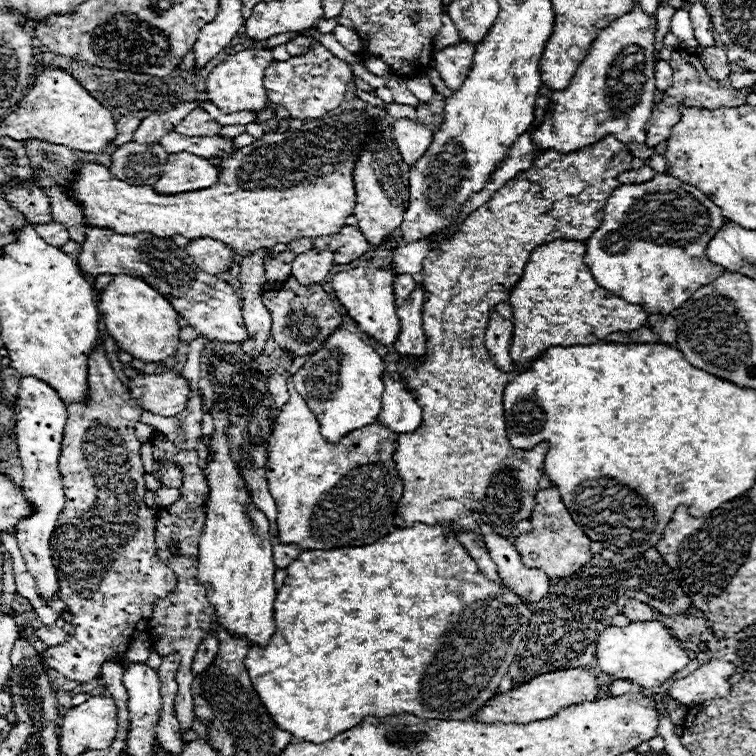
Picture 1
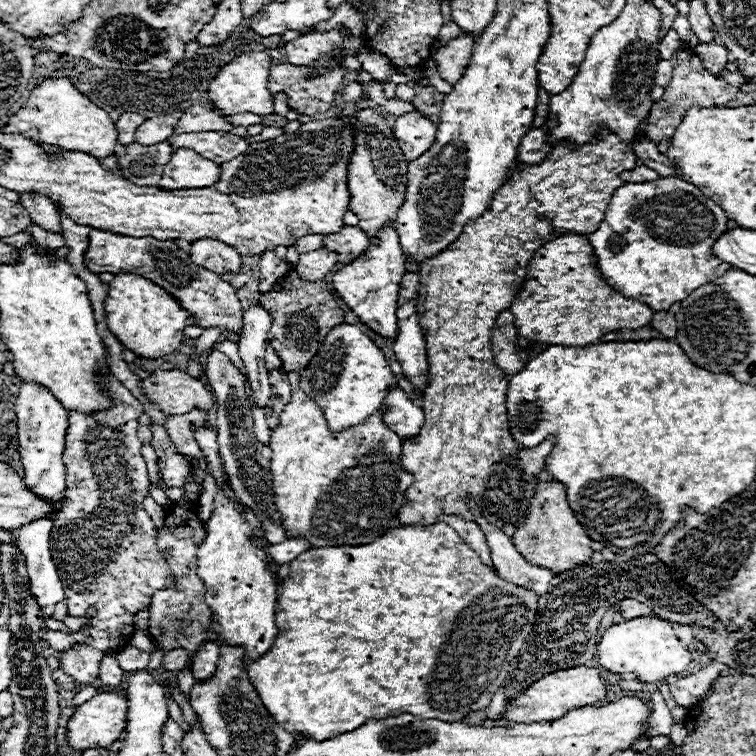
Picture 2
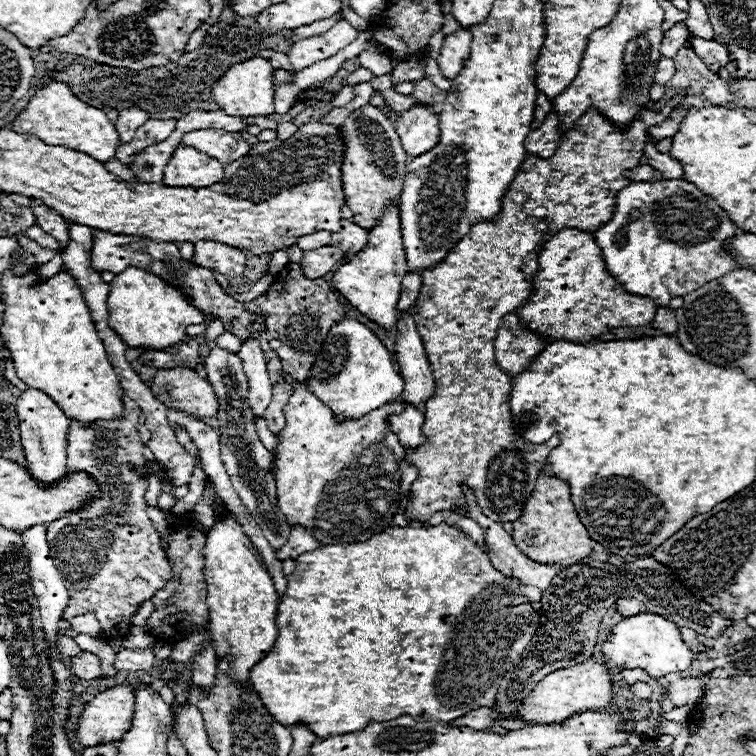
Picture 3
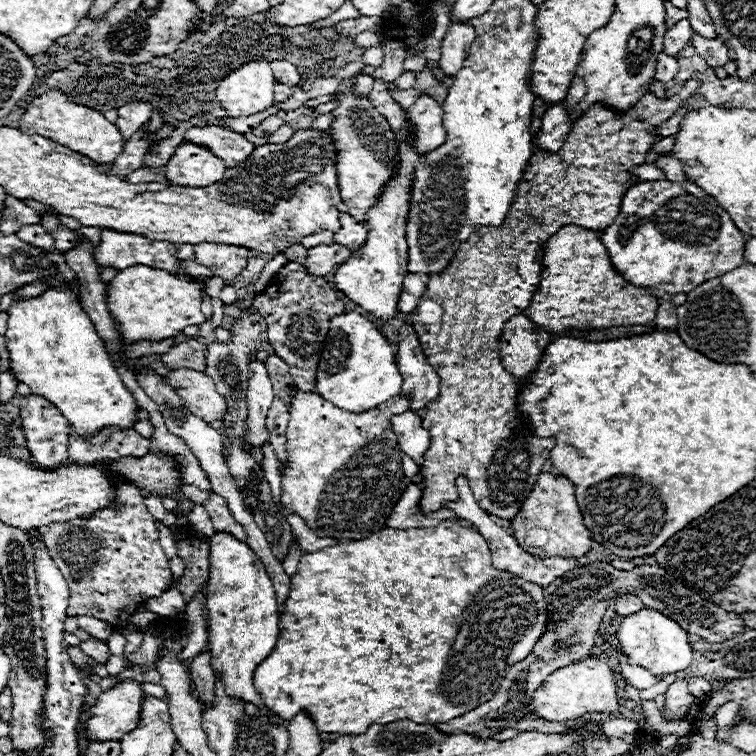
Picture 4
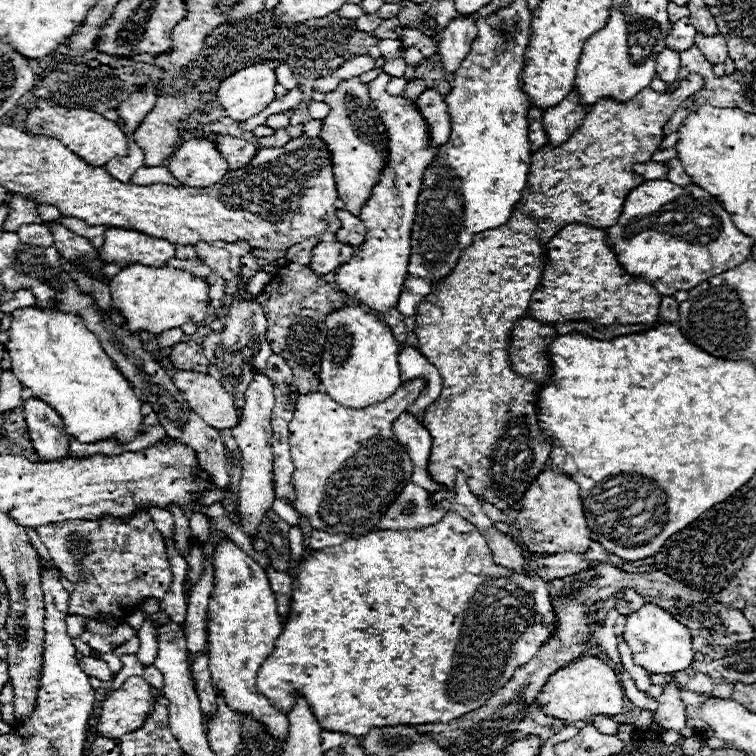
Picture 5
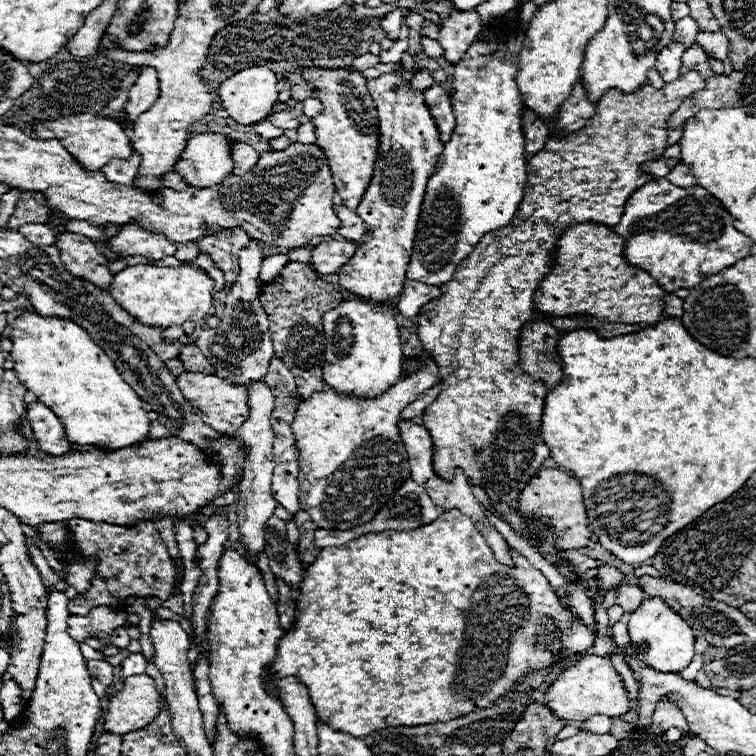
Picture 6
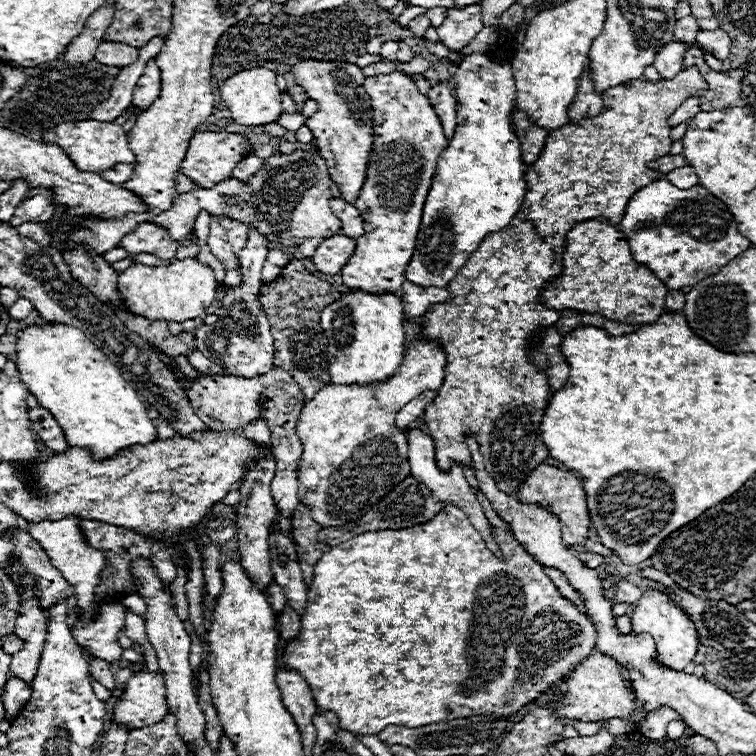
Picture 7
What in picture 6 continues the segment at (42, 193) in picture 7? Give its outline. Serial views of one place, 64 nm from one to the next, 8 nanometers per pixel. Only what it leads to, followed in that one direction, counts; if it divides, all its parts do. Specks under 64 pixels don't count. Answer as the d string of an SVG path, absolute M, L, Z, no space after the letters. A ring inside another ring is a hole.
M24 192L22 198L16 204L14 214L10 216L6 228L20 228L20 224L28 224L28 220L36 220L36 222L48 222L50 218L50 208L44 200L44 196L40 196L40 192Z

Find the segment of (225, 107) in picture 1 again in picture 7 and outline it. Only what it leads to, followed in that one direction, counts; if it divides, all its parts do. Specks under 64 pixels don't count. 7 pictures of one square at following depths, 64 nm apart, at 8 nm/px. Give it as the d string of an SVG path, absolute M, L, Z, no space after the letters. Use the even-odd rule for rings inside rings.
M250 68L246 72L238 72L232 78L224 80L220 86L220 94L232 118L244 126L264 126L276 122L282 110L282 92L276 86L276 74L268 68Z

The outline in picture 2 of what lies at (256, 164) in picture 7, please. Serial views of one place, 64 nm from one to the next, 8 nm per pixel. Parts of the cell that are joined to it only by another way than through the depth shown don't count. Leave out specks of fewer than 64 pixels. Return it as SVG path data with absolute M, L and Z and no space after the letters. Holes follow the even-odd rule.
M192 132L174 134L168 138L174 148L190 148L216 164L224 164L248 150L248 142L242 136L230 132Z

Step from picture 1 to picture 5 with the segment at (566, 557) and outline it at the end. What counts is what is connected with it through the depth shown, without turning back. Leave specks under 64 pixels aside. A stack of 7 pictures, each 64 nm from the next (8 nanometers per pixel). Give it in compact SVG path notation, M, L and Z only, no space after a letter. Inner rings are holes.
M544 470L530 484L528 492L520 500L520 510L516 516L516 528L520 532L520 540L534 554L560 554L560 552L576 552L582 554L590 548L590 530L586 524L580 490L578 484L566 474Z

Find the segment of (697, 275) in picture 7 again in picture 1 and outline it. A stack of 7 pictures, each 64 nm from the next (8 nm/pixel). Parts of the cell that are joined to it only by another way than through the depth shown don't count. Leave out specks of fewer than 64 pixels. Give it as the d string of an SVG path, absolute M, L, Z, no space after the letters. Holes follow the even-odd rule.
M656 174L652 180L642 184L624 184L612 192L604 208L604 218L600 228L586 240L586 264L600 286L614 292L616 296L640 304L646 312L670 314L674 308L682 306L700 286L710 284L724 274L724 268L712 264L706 256L708 240L724 226L724 216L720 208L712 204L698 188L680 182L668 174Z

